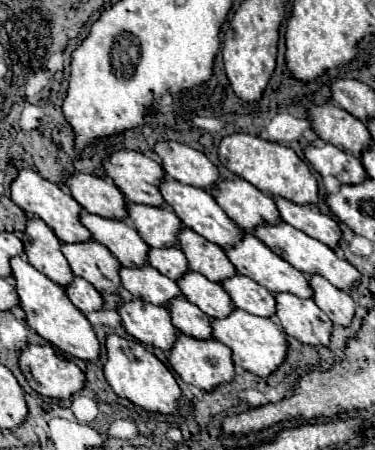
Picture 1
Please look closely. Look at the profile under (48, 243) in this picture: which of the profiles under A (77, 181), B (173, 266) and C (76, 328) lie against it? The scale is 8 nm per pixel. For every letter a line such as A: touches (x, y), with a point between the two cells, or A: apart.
A: apart
B: apart
C: touches (42, 273)

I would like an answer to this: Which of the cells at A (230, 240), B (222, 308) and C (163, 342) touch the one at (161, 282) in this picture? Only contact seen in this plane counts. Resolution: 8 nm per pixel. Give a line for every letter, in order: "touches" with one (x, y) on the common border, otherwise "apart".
A: apart
B: touches (179, 288)
C: touches (152, 303)

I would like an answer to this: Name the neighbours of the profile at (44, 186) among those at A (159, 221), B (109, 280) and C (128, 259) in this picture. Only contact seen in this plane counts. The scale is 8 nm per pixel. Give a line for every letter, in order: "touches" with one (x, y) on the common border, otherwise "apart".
A: apart
B: touches (77, 242)
C: touches (85, 225)

